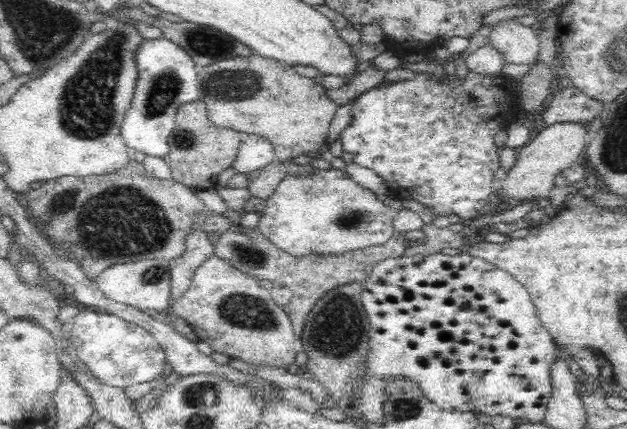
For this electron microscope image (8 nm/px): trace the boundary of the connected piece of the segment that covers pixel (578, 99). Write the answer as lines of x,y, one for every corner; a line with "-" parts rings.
565,87
554,93
551,103
541,111
541,116
547,125
581,123
587,126
603,113
601,103
576,87

